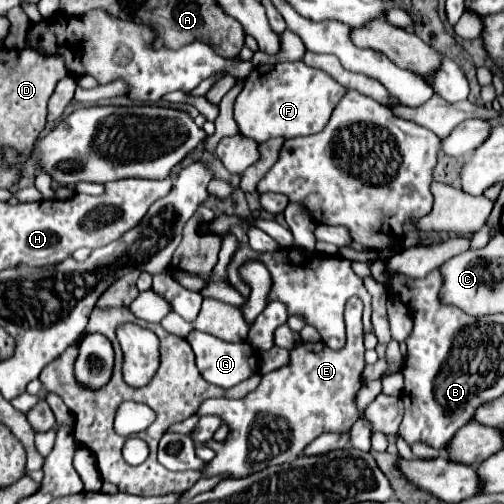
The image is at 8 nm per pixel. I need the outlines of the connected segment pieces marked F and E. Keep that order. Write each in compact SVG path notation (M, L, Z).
M302 61L280 65L258 65L244 81L244 89L234 103L234 119L244 137L256 143L272 137L304 137L322 131L338 101L346 95L346 87L336 83L322 69L312 69Z
M354 305L354 327L348 329L348 341L342 349L332 351L324 347L324 343L300 343L290 351L290 363L286 367L262 375L258 389L246 395L244 399L206 399L204 403L200 403L196 415L216 415L230 427L230 433L223 443L215 442L214 439L204 443L216 453L216 457L208 461L204 469L200 469L202 477L248 477L270 465L294 461L302 453L302 449L322 433L346 433L360 419L360 411L356 407L356 393L362 387L360 373L364 365L366 363L362 343L362 307Z

